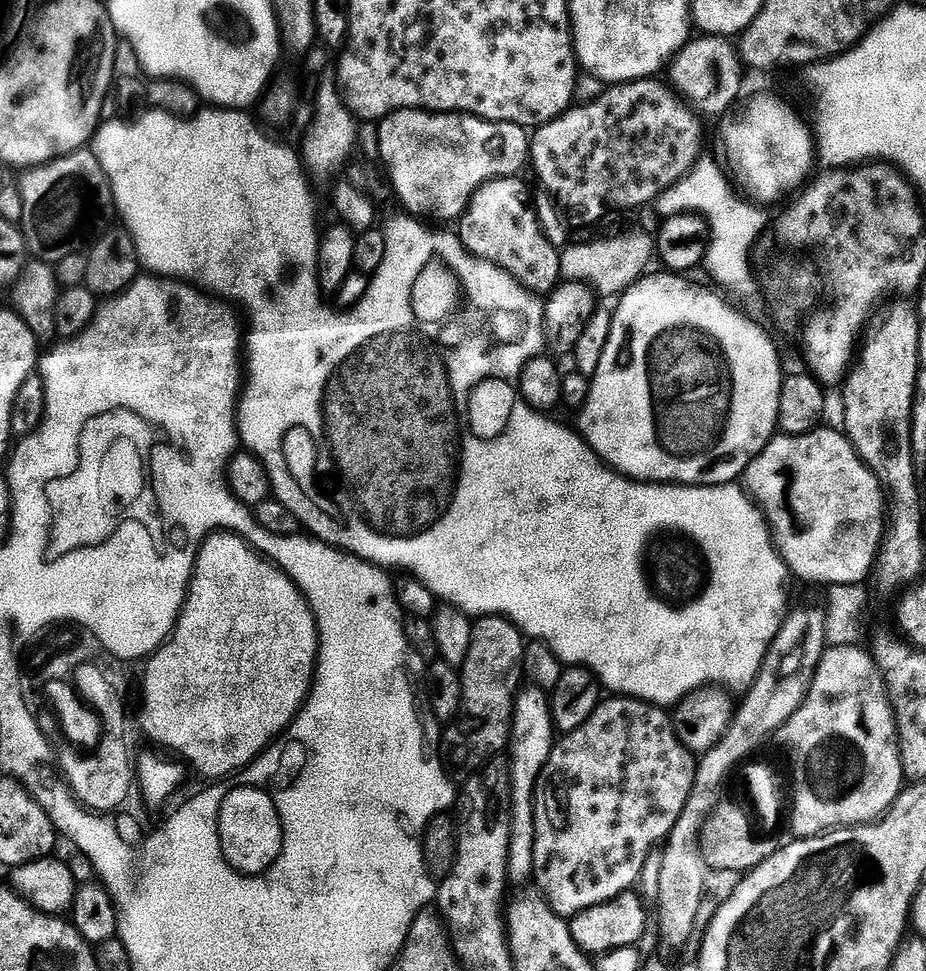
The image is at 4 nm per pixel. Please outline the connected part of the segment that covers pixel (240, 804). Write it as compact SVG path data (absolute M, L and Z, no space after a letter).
M227 778L215 781L214 791L222 802L221 808L218 808L218 834L226 860L248 872L264 868L276 856L280 846L278 814L270 798L266 798L262 790L242 790L240 782L236 786Z

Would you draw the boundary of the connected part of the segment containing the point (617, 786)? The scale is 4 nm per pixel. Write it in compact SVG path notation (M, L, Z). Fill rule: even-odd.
M613 695L601 699L600 705L578 726L578 730L561 735L552 745L552 753L544 767L544 775L536 783L536 809L534 810L534 870L532 880L540 889L554 914L563 918L576 916L590 906L598 906L618 898L623 892L629 891L641 879L644 864L653 855L652 847L656 843L667 841L674 822L678 822L678 814L686 806L690 798L690 790L694 786L697 761L693 753L680 745L676 732L672 729L672 717L661 705L649 704L646 700L633 700L631 696Z

